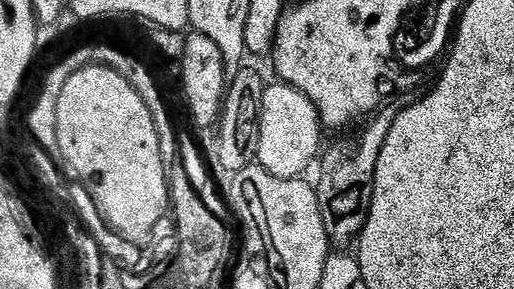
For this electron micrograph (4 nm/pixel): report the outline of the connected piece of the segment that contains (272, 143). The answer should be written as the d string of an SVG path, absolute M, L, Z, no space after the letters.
M274 81L271 87L270 84L263 86L257 166L285 179L305 176L310 162L319 158L320 148L323 146L322 134L324 128L316 105L302 91L281 81Z

